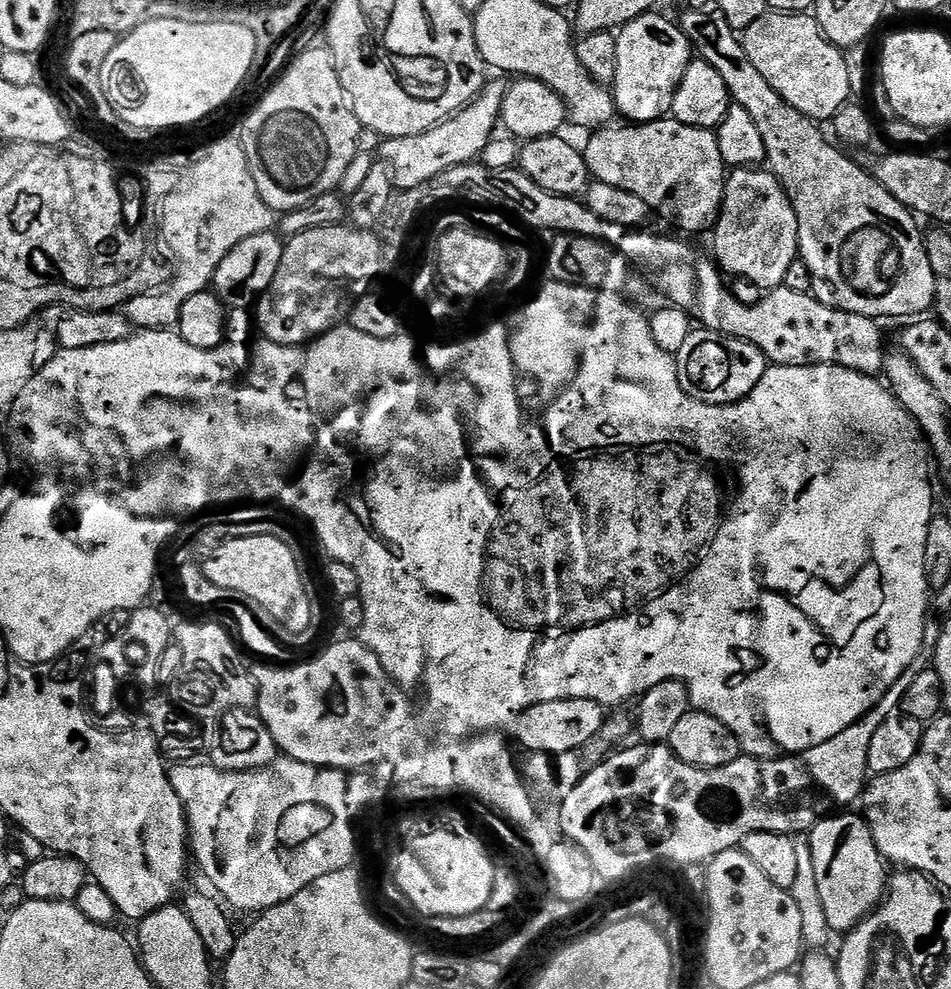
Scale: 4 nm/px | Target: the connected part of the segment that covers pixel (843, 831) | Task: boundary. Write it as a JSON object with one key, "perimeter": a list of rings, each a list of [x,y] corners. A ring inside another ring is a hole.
{"perimeter":[[[840,812],[819,821],[808,834],[811,858],[817,877],[818,894],[829,931],[846,934],[875,911],[885,899],[888,873],[885,861],[874,842],[872,828],[863,815]]]}

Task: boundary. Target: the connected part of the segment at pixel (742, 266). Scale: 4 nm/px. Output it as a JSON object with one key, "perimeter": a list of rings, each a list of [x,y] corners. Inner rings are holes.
{"perimeter":[[[760,166],[737,168],[727,177],[714,235],[715,263],[729,277],[756,280],[757,286],[764,288],[760,290],[781,287],[784,272],[790,270],[790,262],[798,256],[798,218],[794,206],[775,174]]]}

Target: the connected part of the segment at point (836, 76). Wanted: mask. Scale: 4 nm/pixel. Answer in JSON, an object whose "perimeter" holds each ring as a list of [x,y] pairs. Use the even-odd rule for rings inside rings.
{"perimeter":[[[770,10],[758,18],[758,22],[743,29],[742,43],[746,58],[754,62],[758,74],[778,90],[787,104],[814,122],[831,121],[838,110],[853,99],[844,52],[824,37],[815,15],[802,12],[782,14]]]}

